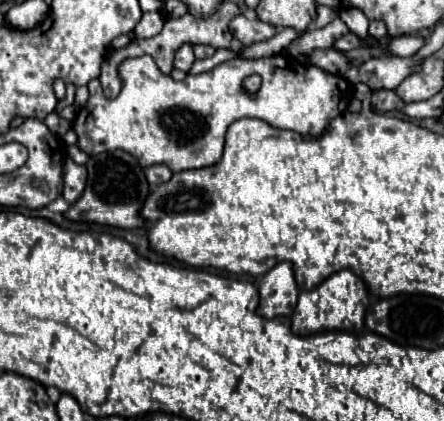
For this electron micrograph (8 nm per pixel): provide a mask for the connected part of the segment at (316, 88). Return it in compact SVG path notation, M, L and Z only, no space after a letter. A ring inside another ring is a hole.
M144 54L126 58L118 66L118 76L122 80L122 90L112 100L102 94L98 80L88 82L90 98L78 110L72 124L78 134L76 146L86 154L124 150L134 154L142 168L166 164L172 172L182 172L212 166L222 158L226 128L240 118L258 118L274 128L318 136L332 118L346 110L340 76L326 74L312 64L302 66L296 58L286 58L282 54L254 60L238 56L210 72L186 74L180 82L162 74L156 62ZM250 74L262 78L256 98L246 98L242 92L242 80Z

